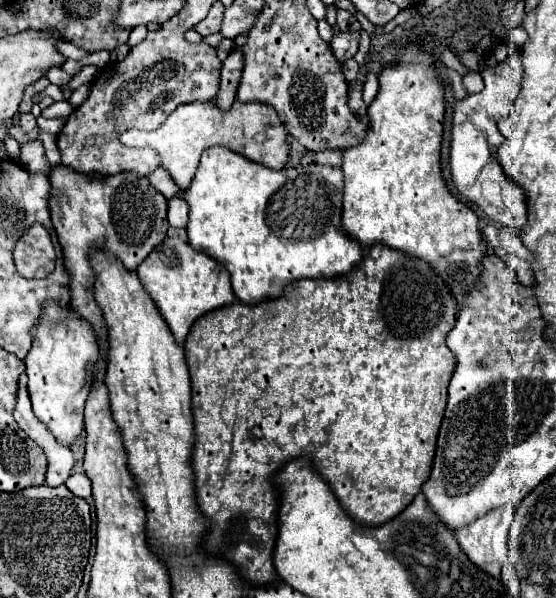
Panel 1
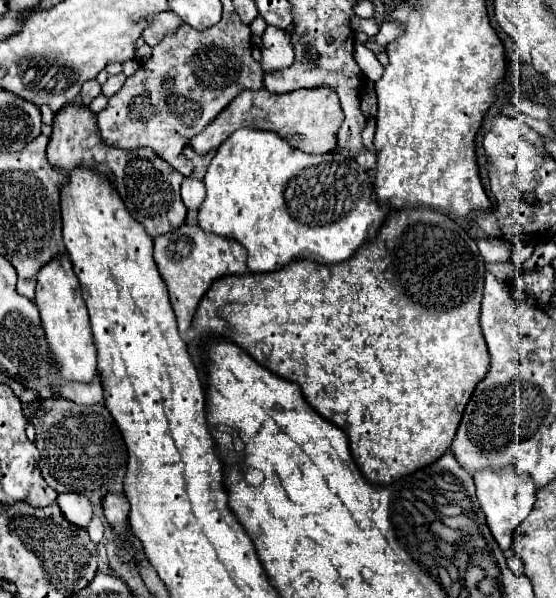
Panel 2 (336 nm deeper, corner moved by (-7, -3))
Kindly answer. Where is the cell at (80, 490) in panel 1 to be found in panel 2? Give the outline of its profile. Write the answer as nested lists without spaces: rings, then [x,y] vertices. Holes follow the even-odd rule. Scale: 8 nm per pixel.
[[[93,517],[91,525],[89,525],[89,537],[93,543],[101,543],[103,541],[103,521],[99,517]]]

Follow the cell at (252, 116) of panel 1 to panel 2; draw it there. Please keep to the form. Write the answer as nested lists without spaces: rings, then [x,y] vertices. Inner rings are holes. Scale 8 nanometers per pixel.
[[[321,87],[321,89],[305,89],[305,91],[291,91],[285,95],[273,95],[267,89],[259,91],[243,91],[207,125],[199,135],[191,139],[191,147],[205,155],[211,149],[217,149],[231,133],[235,133],[241,127],[255,127],[255,129],[267,129],[279,133],[283,139],[287,139],[295,149],[301,149],[305,153],[327,153],[337,147],[337,131],[343,123],[343,109],[339,105],[339,97],[333,89]]]

